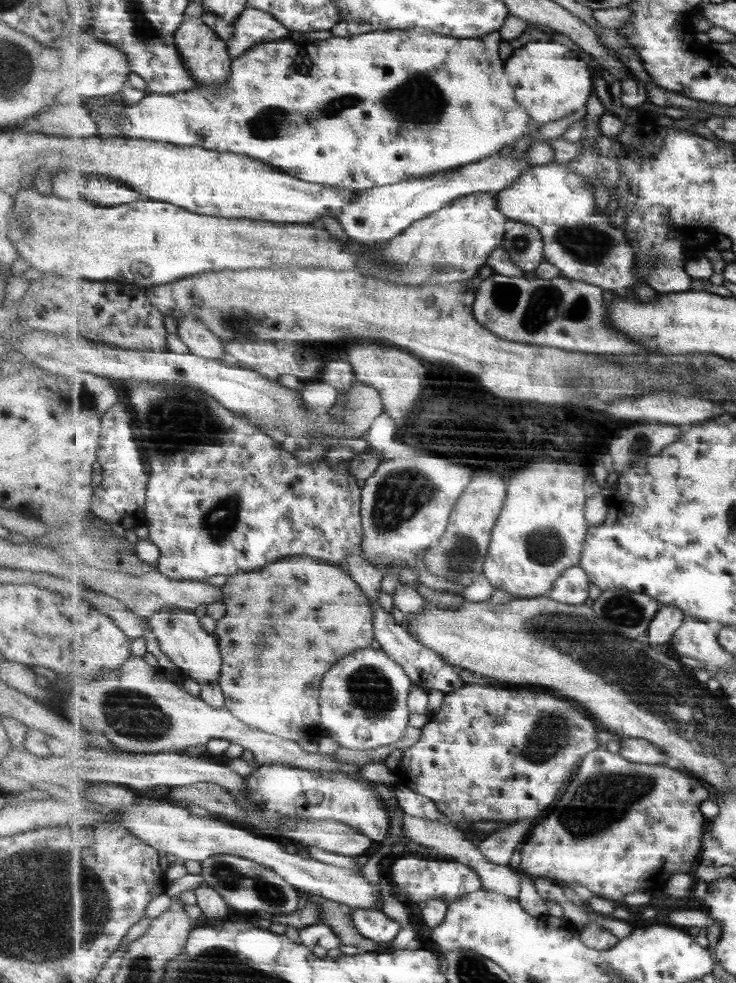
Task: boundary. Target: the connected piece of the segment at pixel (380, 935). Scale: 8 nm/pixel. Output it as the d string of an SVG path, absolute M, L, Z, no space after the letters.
M356 909L354 923L362 936L377 943L393 942L402 928L401 924L379 909Z

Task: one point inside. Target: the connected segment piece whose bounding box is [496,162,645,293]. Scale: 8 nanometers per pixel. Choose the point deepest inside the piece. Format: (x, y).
(586, 246)

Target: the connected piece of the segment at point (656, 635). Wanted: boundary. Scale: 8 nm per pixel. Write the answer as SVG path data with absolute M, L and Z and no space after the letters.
M662 604L657 616L651 621L646 642L654 647L671 646L675 633L682 627L686 614L675 606Z

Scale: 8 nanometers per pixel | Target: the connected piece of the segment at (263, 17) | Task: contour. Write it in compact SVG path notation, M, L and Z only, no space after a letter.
M247 8L234 22L235 32L229 40L229 55L234 61L259 44L290 38L292 32L269 12Z

